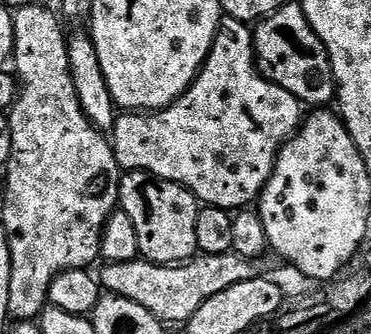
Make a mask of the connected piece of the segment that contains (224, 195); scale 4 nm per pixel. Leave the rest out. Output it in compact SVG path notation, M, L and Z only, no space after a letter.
M226 17L218 25L218 32L214 38L212 49L208 53L205 65L203 65L202 70L199 71L198 76L194 79L194 84L171 107L165 107L163 111L119 114L114 121L112 146L118 166L122 168L123 172L146 171L150 175L160 177L164 181L172 181L176 185L188 189L194 195L195 199L198 200L199 204L208 207L219 207L220 209L234 213L239 209L246 209L251 205L257 204L259 195L262 194L262 190L266 187L266 182L272 177L274 167L278 163L278 155L282 152L282 146L298 132L299 127L302 126L303 118L304 105L301 101L296 97L292 97L292 93L288 93L288 89L280 89L280 85L268 81L258 72L258 64L254 62L253 30L238 19Z

